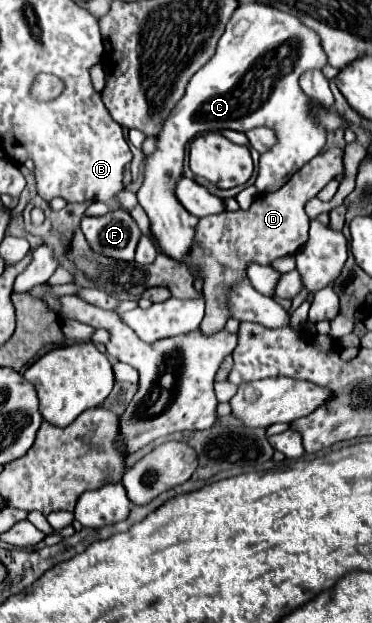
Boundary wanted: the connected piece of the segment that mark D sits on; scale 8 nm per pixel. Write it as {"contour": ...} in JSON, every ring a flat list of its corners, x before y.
{"contour":[[328,149,308,161,280,191,258,197,248,211,224,211,222,215,202,217,194,231,194,243,184,259,186,267,202,281,202,295,206,299,206,315,200,329,204,333,218,333,224,329,230,309,228,293,234,285,246,279,250,263,270,265,274,259,296,253,308,239,310,219,306,219,304,205,316,197,332,179,344,175,344,149]]}

